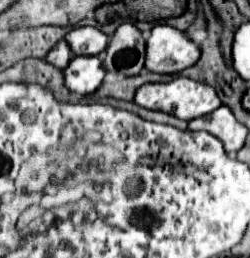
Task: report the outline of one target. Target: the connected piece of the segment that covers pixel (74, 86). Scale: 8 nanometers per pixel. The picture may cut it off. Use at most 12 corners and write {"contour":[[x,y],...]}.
{"contour":[[98,55],[74,57],[64,69],[66,87],[98,91],[106,77]]}

